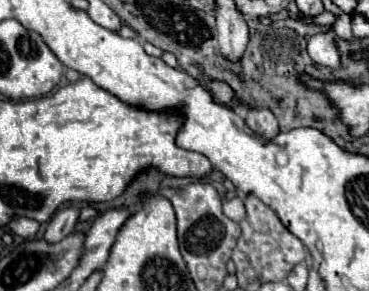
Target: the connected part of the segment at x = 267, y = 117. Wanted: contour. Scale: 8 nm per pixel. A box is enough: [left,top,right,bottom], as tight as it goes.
[246,109,280,141]

